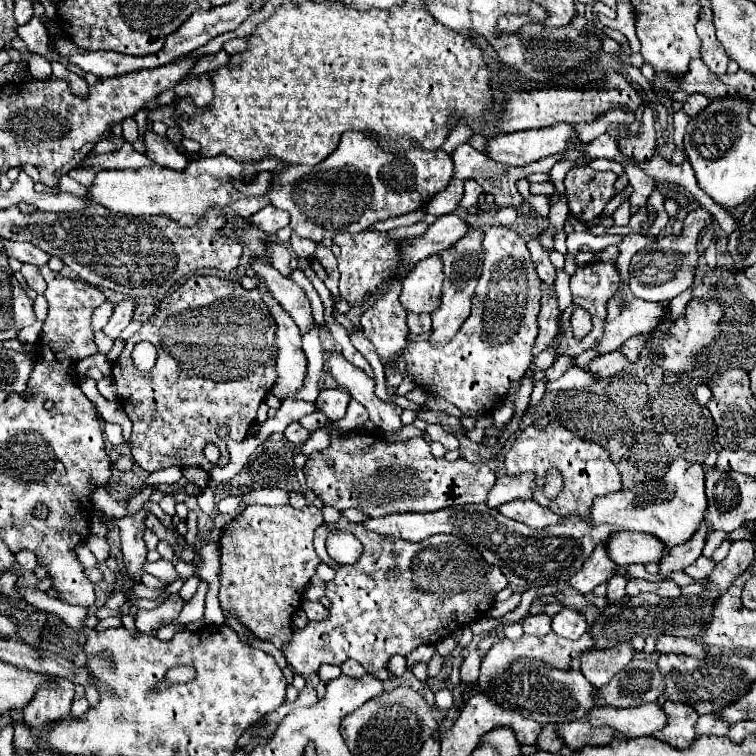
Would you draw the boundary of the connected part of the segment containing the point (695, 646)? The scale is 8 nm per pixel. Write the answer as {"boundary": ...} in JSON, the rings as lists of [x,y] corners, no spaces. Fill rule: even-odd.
{"boundary":[[[661,636],[657,640],[657,652],[673,652],[673,654],[685,654],[693,658],[705,658],[705,650],[699,642],[693,642],[689,638],[675,638],[675,636]]]}

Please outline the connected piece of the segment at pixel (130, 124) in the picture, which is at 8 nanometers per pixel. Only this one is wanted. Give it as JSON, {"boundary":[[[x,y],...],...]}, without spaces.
{"boundary":[[[126,118],[121,122],[122,134],[124,139],[133,144],[138,138],[138,125],[135,120],[131,118]]]}

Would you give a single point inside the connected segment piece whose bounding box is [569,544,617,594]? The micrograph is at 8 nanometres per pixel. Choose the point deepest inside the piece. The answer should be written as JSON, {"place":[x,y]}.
{"place":[597,568]}

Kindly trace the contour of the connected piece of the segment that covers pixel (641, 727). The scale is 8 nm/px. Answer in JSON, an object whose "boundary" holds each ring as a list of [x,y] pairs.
{"boundary":[[[657,702],[625,710],[613,710],[611,706],[605,706],[591,710],[587,720],[593,728],[609,726],[627,738],[639,738],[661,730],[661,726],[665,726],[665,712]]]}

